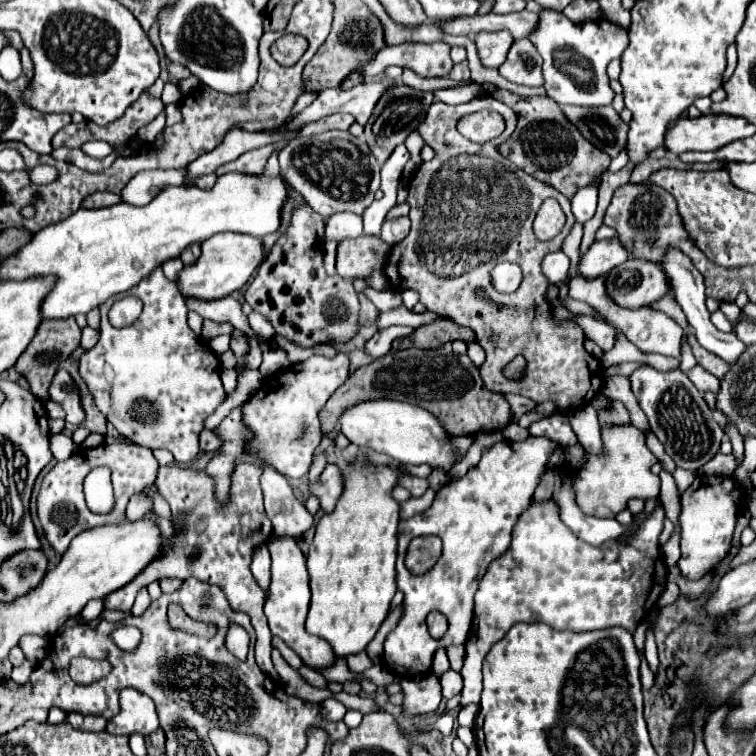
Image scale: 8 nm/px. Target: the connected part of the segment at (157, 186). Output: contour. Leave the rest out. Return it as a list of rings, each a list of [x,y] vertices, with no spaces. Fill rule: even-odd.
[[[186,168],[178,170],[150,170],[138,172],[122,190],[122,200],[134,206],[146,206],[162,188],[172,184],[182,184],[186,178]]]

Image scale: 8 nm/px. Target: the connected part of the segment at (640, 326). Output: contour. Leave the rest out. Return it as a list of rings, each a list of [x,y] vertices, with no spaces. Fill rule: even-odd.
[[[576,276],[568,282],[568,288],[570,288],[570,296],[574,300],[582,300],[582,302],[590,304],[604,318],[606,324],[622,330],[624,336],[632,344],[636,344],[642,352],[658,352],[658,354],[672,356],[672,358],[680,356],[680,342],[684,336],[684,330],[670,316],[666,316],[664,312],[656,312],[652,306],[644,306],[644,308],[636,308],[636,310],[618,306],[606,292],[606,276],[598,276],[592,280]]]

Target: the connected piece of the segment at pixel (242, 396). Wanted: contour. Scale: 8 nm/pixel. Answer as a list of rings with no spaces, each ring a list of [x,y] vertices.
[[[242,370],[238,374],[238,384],[236,390],[230,394],[230,398],[226,398],[226,402],[222,406],[218,406],[218,412],[214,412],[212,416],[206,418],[206,428],[216,428],[220,426],[220,422],[238,406],[242,406],[254,392],[256,388],[260,388],[262,384],[262,374],[258,370]]]

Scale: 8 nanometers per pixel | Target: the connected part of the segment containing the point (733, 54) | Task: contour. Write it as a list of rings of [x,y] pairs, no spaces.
[[[735,43],[731,44],[727,48],[726,57],[727,57],[727,67],[723,74],[722,85],[730,78],[737,65],[737,49]]]

